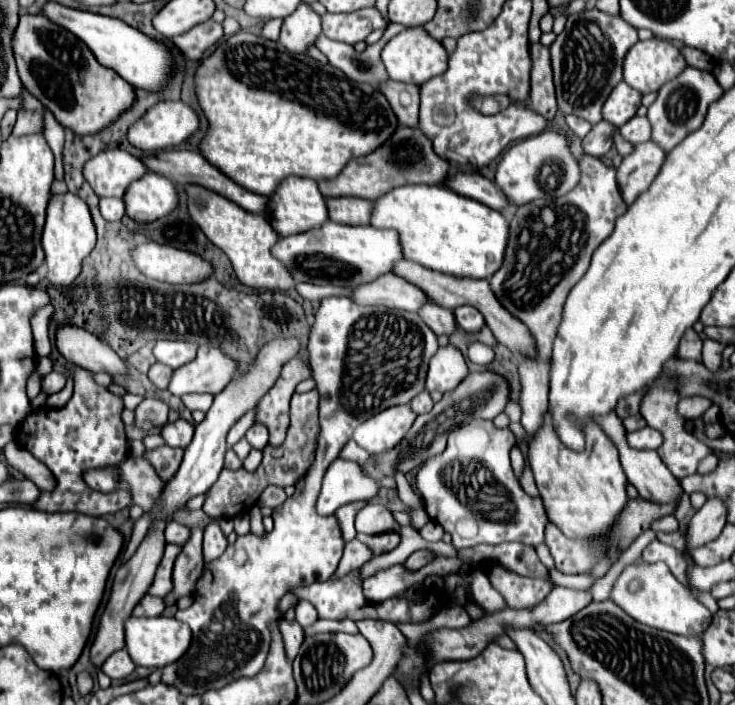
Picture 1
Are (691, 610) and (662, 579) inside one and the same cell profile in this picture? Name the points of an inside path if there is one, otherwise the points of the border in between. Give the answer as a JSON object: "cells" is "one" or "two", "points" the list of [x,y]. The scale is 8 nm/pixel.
{"cells":"one","points":[[685,611]]}

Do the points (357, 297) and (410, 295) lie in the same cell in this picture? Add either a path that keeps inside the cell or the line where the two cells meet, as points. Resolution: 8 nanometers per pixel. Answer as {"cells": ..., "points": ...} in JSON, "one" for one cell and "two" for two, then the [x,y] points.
{"cells":"one","points":[[384,294]]}

